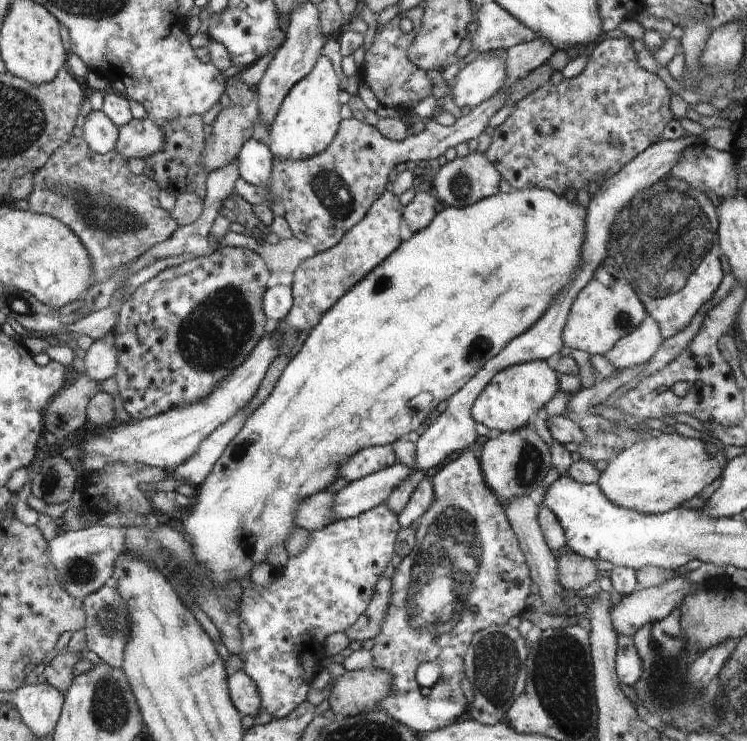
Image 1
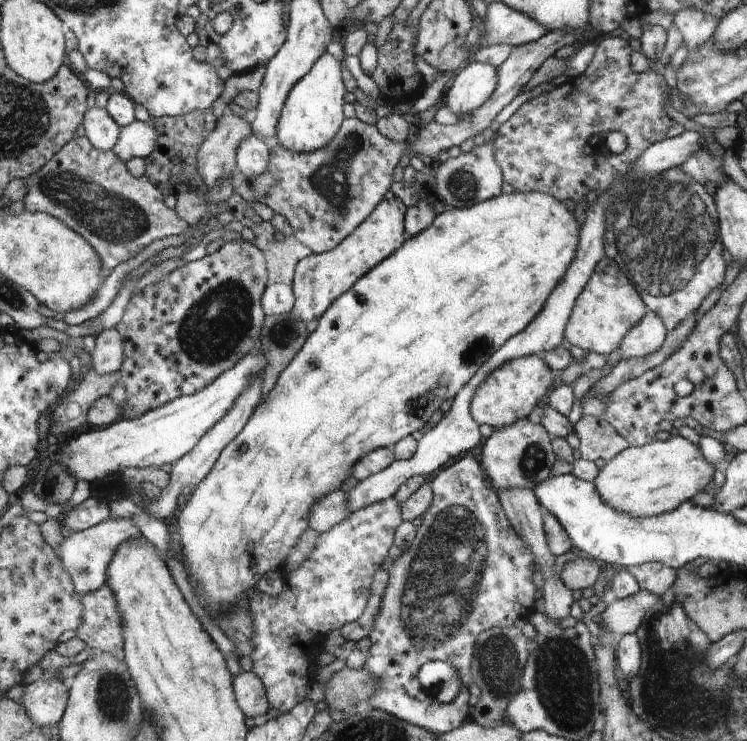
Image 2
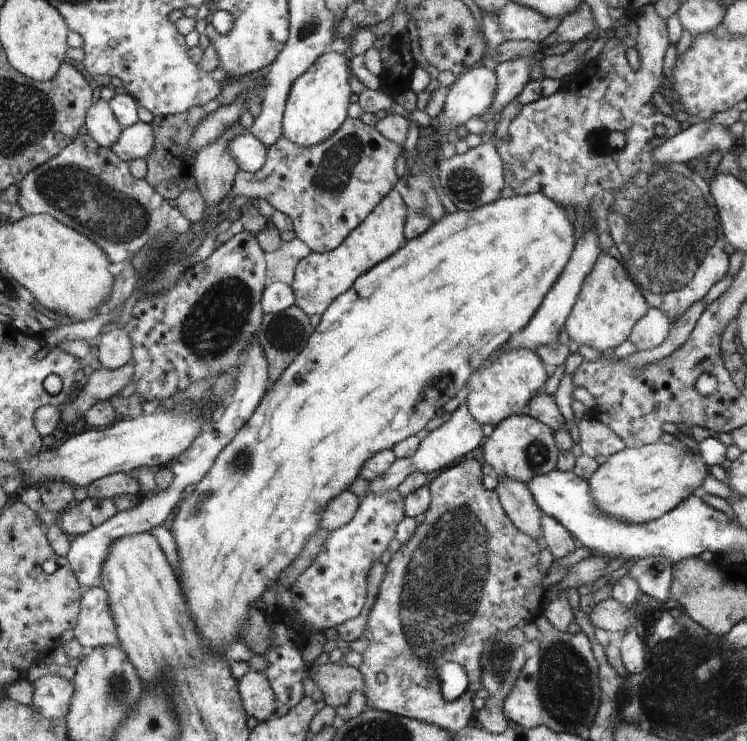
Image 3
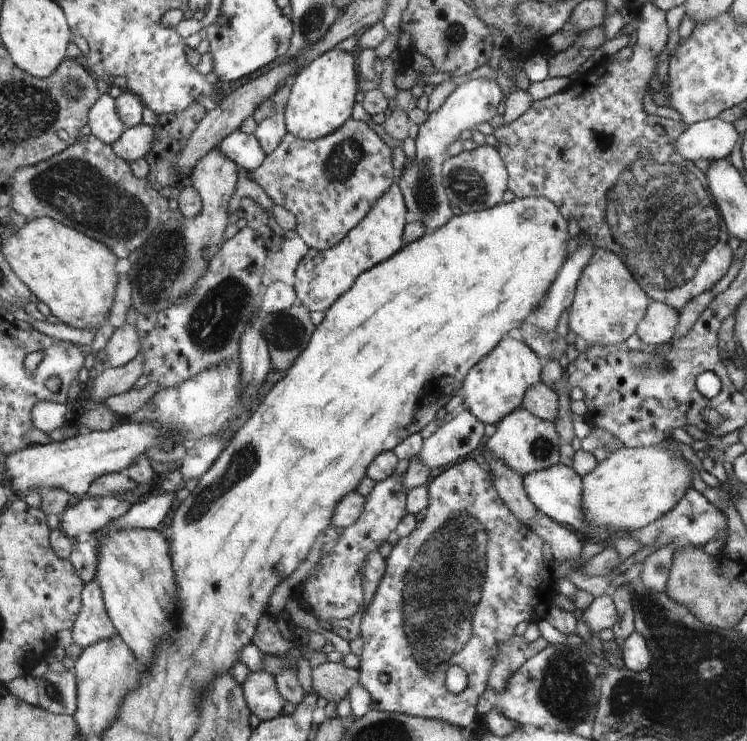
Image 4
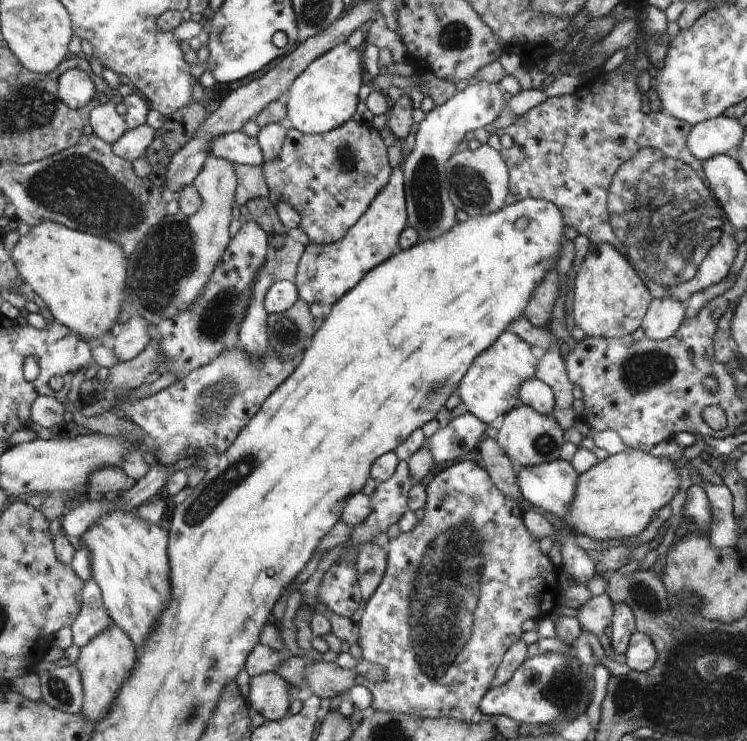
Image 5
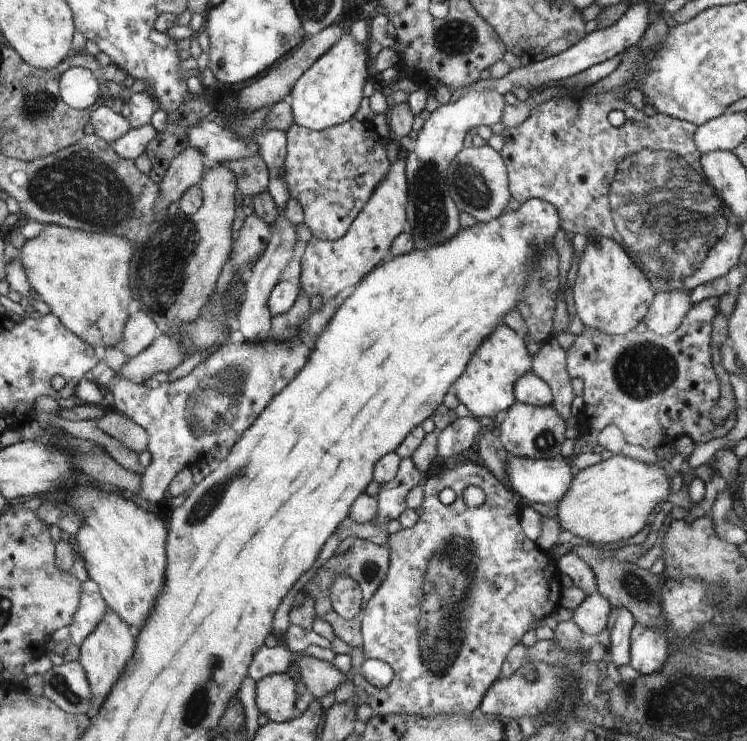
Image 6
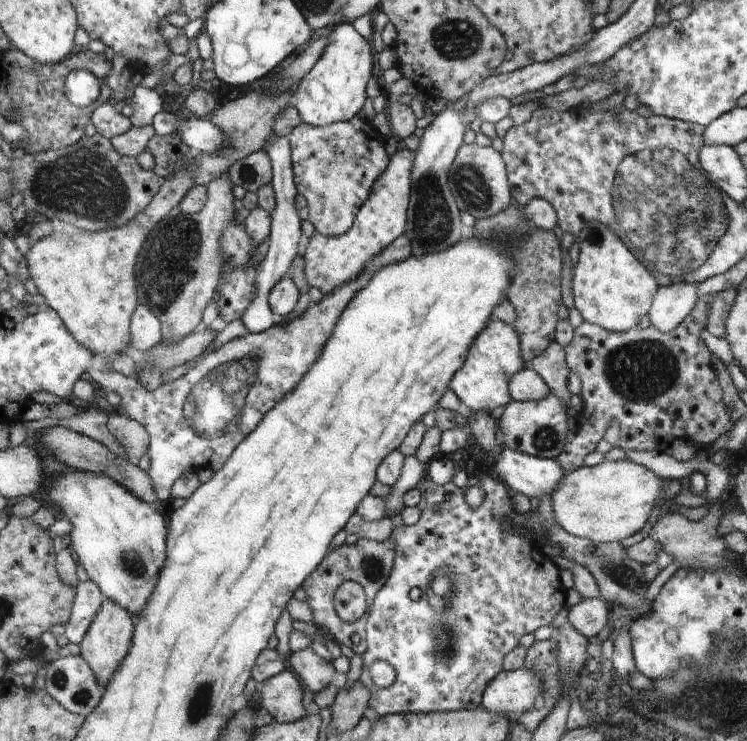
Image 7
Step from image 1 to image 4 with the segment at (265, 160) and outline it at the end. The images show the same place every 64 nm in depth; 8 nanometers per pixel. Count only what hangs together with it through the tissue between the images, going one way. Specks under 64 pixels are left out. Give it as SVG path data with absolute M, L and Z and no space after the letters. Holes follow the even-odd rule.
M234 131L224 141L220 141L217 147L226 158L233 159L240 168L249 171L256 170L266 158L260 142L254 134L242 131Z

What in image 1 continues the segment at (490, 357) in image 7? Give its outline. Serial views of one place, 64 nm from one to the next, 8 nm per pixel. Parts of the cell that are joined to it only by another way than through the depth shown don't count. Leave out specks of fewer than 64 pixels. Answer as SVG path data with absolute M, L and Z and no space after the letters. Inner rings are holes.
M530 360L512 364L500 370L488 382L488 386L474 400L471 415L475 422L486 424L491 430L514 432L524 428L532 416L546 406L558 394L558 376L545 360Z

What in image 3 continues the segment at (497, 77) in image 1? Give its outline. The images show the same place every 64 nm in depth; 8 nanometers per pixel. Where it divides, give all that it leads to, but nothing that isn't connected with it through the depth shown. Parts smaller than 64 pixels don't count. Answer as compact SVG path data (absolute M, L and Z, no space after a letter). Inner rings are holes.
M478 64L473 69L470 69L468 73L457 76L458 80L451 84L450 92L446 96L445 103L443 105L442 112L438 115L439 119L437 125L434 126L421 126L420 138L418 140L417 153L418 158L426 165L429 171L420 169L418 175L412 175L407 172L397 182L394 189L398 190L408 204L408 217L414 216L414 214L420 214L420 216L428 216L428 220L434 222L440 222L442 218L446 218L448 211L444 208L440 197L434 189L431 175L437 175L438 165L440 161L440 136L438 132L444 132L444 134L454 134L454 130L457 130L458 126L466 124L466 122L472 118L484 118L486 114L490 114L490 110L493 109L494 101L497 98L497 76L494 72L487 67L482 68L482 64Z

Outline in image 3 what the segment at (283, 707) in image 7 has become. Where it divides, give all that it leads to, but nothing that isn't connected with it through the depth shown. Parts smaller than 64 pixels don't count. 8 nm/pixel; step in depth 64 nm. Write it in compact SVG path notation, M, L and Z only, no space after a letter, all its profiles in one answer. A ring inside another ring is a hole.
M250 669L237 682L241 698L245 700L245 709L249 711L250 716L262 722L276 712L279 703L276 702L266 674Z

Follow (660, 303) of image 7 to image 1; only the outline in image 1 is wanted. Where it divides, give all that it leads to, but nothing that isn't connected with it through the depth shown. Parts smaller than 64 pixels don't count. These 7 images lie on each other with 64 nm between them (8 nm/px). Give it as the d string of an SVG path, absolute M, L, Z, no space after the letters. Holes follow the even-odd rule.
M647 316L636 330L622 337L614 348L605 354L606 360L617 370L634 368L648 362L664 339L661 324L652 316Z

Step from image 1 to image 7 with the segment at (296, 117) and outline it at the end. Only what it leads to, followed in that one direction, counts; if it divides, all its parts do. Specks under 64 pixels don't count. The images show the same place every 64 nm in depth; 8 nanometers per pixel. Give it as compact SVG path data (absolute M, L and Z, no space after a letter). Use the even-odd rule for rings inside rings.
M337 21L331 27L330 42L312 66L300 79L294 94L294 105L302 122L310 126L332 125L347 121L360 112L366 100L366 84L372 76L372 52L368 42L346 21Z

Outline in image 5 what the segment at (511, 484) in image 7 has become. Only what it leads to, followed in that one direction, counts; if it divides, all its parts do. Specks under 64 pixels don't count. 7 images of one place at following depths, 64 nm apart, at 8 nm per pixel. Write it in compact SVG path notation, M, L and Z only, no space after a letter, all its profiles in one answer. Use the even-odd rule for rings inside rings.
M564 459L556 462L546 462L538 466L524 466L516 469L516 484L520 488L520 494L531 506L544 512L550 512L558 518L562 518L569 514L572 509L573 500L577 494L577 482L580 475L571 462Z

